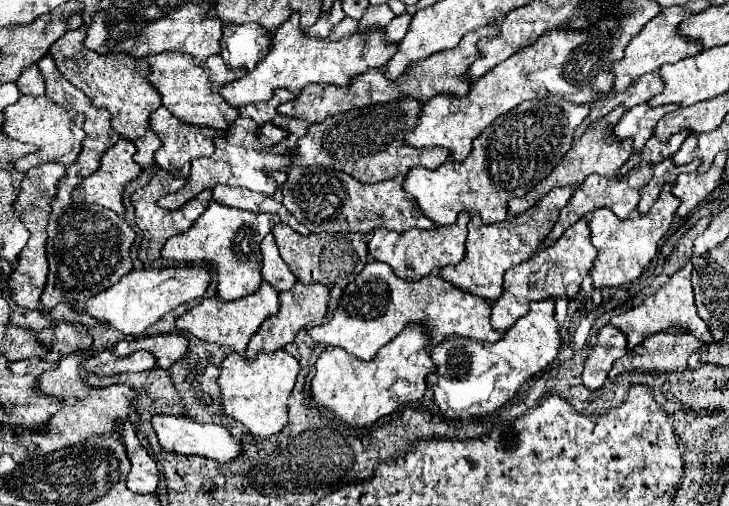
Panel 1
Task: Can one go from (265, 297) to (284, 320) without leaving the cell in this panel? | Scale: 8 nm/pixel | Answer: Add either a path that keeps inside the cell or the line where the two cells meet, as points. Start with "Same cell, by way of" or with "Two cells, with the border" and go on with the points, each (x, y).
Two cells, with the border (245, 356), (248, 342), (258, 331), (262, 322), (265, 322), (268, 316), (278, 313), (281, 304), (279, 293)

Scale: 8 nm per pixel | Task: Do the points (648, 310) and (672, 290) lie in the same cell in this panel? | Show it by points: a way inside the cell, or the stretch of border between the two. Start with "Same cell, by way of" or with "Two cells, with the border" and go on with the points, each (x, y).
Same cell, by way of (668, 308)

